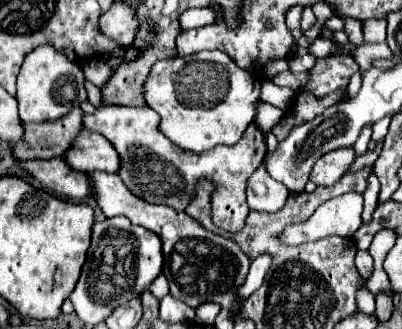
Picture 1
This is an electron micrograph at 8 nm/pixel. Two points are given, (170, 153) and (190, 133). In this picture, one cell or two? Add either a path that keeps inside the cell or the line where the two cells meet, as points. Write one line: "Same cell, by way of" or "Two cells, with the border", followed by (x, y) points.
Two cells, with the border (155, 113), (160, 117), (159, 131), (167, 139), (175, 143), (177, 147), (185, 151), (201, 154), (209, 149), (214, 149), (217, 145), (228, 145)

